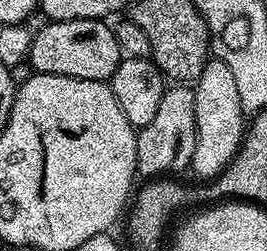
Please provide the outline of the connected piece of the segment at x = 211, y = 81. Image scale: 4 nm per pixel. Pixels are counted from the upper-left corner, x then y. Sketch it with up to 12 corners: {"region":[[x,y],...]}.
{"region":[[212,58],[194,81],[190,172],[207,182],[246,131],[238,82]]}

